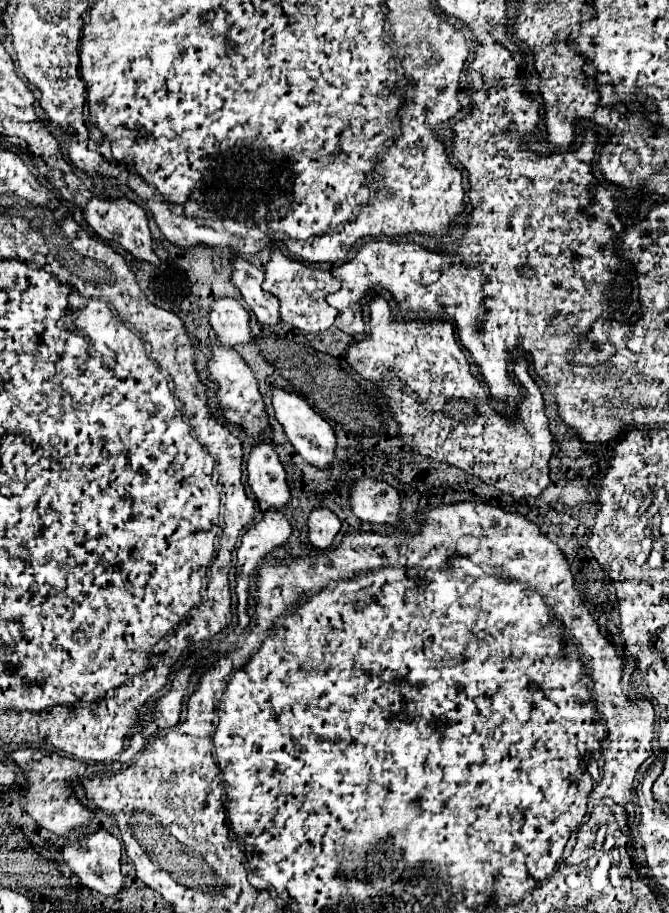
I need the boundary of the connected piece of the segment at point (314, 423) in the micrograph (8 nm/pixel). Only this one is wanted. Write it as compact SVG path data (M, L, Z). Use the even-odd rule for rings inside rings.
M274 388L272 392L274 392L272 406L274 406L274 412L276 412L276 420L284 426L284 432L286 432L290 444L314 468L328 470L332 466L334 458L336 458L336 434L334 434L332 426L320 414L316 414L298 394L286 392L286 390L280 390L280 388Z

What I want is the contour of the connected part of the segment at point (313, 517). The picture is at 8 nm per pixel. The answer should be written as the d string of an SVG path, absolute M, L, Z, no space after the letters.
M314 510L308 516L308 538L318 550L326 550L332 546L336 534L340 532L342 522L330 510Z

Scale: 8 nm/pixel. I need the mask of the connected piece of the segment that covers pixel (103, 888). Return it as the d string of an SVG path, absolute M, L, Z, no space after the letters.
M100 830L86 838L80 838L66 848L62 848L64 862L70 864L72 872L76 872L84 886L96 890L104 896L116 896L126 890L126 876L122 874L122 844L116 836Z

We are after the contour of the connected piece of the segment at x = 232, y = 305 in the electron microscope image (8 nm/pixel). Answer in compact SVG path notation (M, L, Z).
M222 298L212 302L210 324L220 344L248 346L256 342L250 330L250 314L232 298Z

